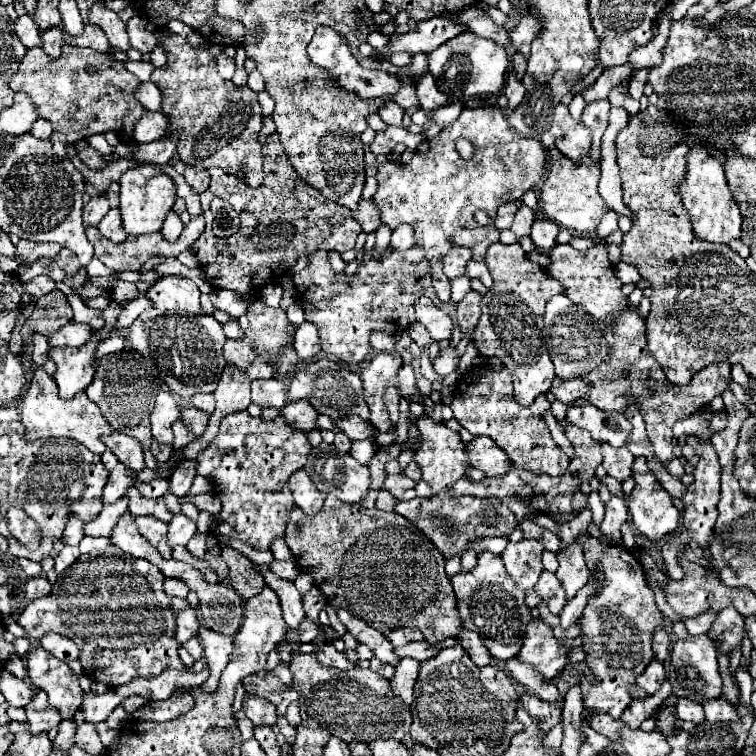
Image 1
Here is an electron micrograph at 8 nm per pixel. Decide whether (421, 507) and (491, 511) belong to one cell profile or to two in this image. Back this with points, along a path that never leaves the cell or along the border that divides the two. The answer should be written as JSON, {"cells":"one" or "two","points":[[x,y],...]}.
{"cells":"one","points":[[437,509]]}

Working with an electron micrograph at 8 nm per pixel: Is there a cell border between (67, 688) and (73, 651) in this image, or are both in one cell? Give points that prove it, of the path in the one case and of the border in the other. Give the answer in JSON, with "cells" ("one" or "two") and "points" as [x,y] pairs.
{"cells":"two","points":[[37,645],[43,647],[53,656],[56,656],[61,662],[69,665]]}

